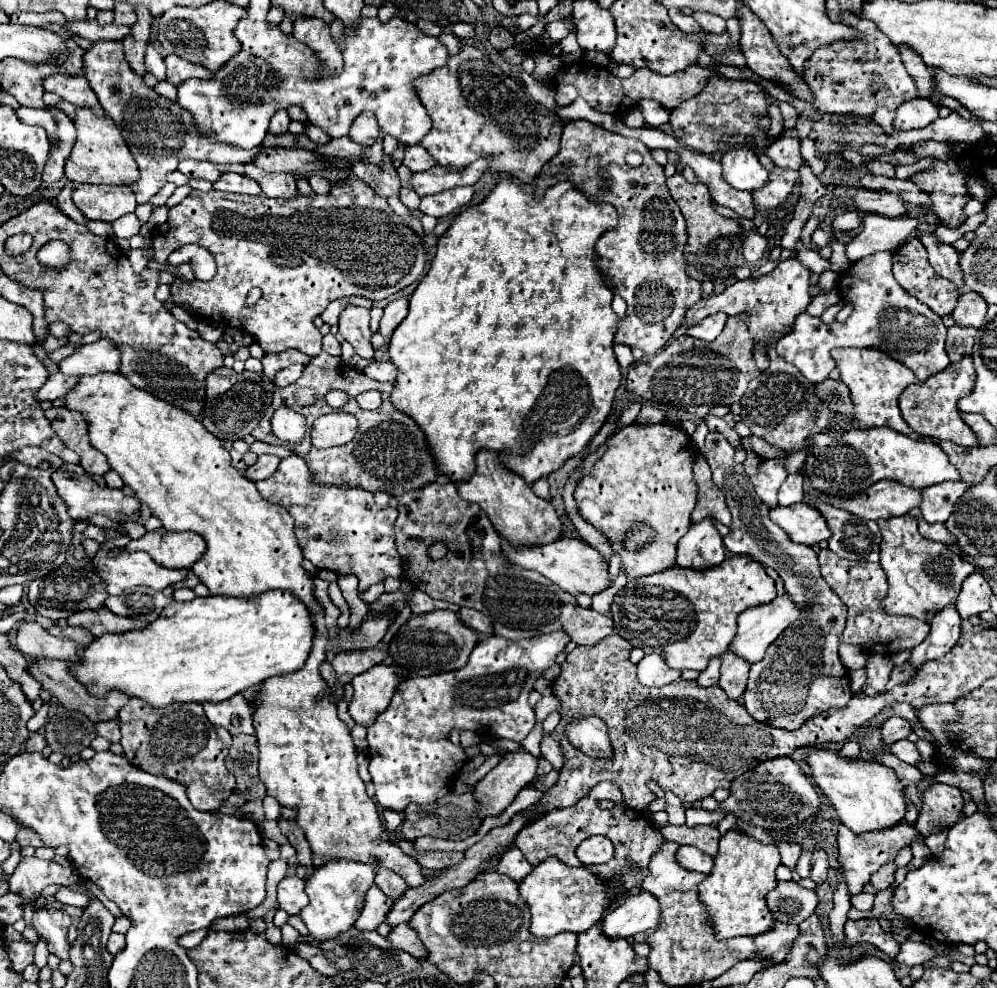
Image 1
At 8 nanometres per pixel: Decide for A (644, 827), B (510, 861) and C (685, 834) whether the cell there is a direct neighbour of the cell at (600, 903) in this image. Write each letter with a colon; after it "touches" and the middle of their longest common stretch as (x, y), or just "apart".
A: touches (606, 882)
B: touches (526, 875)
C: apart

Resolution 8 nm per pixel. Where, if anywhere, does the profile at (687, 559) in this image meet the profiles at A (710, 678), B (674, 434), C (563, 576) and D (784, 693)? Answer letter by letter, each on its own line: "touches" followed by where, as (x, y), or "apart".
A: apart
B: touches (677, 543)
C: apart
D: touches (725, 546)

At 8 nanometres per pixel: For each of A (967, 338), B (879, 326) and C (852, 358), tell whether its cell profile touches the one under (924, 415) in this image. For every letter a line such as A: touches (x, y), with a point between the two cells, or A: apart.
A: touches (961, 358)
B: touches (934, 373)
C: touches (900, 409)

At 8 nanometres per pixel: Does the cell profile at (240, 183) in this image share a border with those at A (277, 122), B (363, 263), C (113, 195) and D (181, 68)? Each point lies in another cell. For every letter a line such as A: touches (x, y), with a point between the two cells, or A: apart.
A: apart
B: touches (223, 191)
C: apart
D: apart

